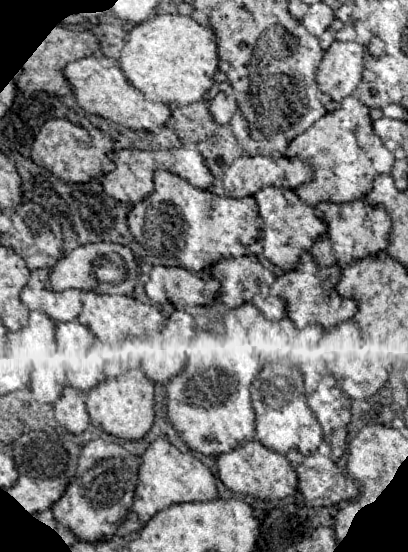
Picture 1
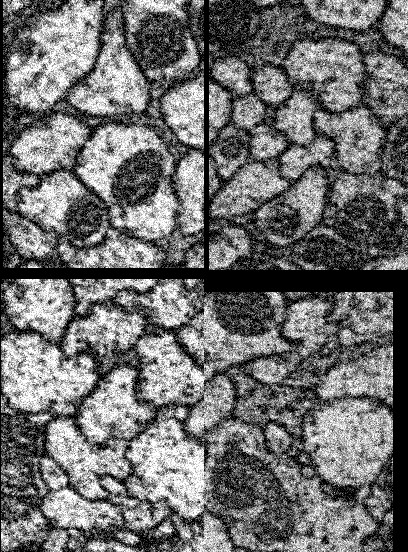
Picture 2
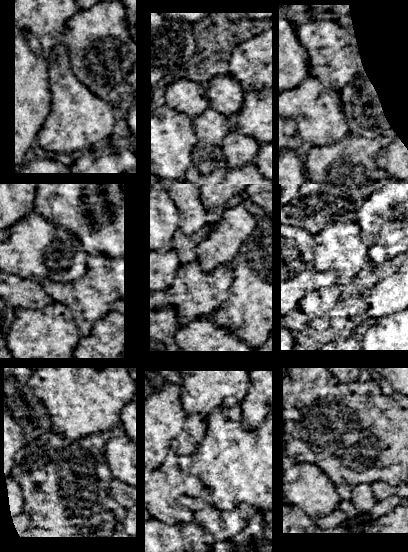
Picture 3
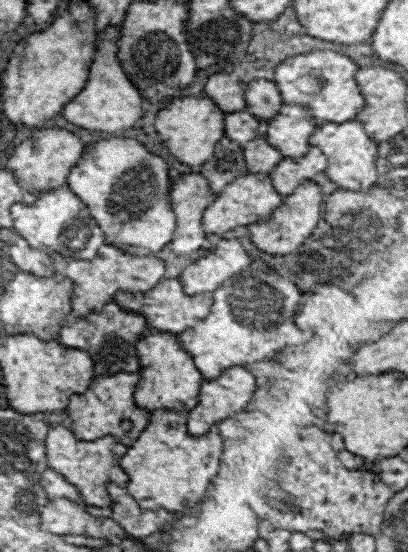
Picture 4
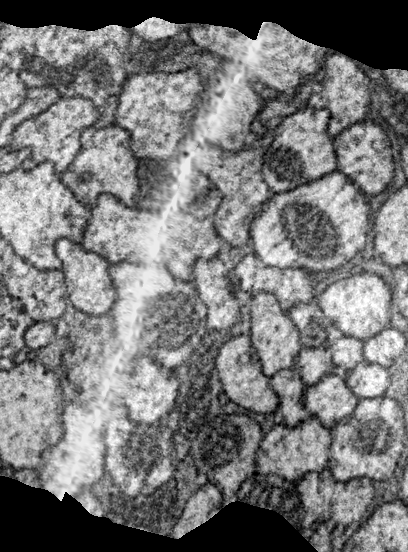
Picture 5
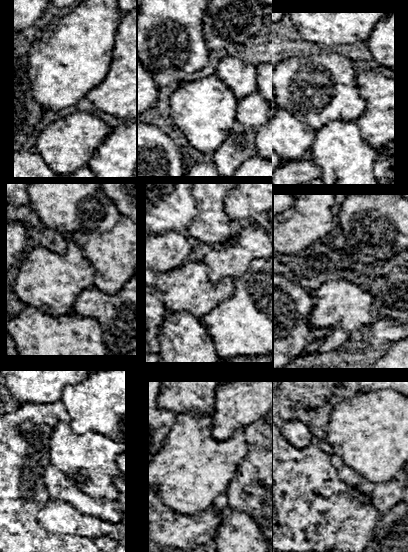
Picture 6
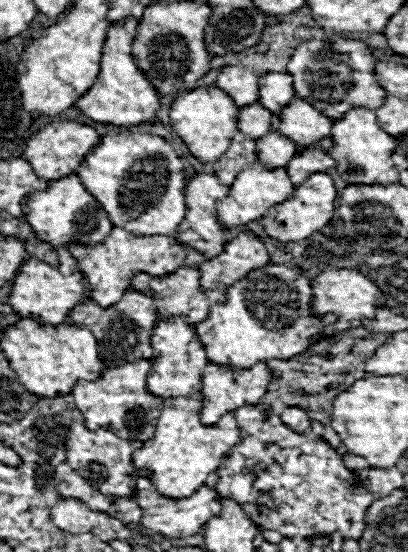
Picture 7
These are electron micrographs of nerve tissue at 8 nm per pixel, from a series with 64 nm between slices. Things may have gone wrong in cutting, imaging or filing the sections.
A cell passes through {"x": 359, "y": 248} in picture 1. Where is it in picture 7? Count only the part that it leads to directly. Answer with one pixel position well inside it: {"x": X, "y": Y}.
{"x": 119, "y": 401}

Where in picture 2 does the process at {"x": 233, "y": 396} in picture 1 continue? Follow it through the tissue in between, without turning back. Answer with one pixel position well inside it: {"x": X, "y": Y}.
{"x": 130, "y": 166}

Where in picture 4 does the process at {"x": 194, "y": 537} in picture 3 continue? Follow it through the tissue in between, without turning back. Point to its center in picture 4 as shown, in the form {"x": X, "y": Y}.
{"x": 61, "y": 517}

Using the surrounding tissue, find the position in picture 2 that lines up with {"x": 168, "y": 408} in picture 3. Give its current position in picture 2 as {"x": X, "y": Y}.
{"x": 124, "y": 388}

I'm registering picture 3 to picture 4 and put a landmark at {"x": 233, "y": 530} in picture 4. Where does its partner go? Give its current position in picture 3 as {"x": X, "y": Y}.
{"x": 318, "y": 501}

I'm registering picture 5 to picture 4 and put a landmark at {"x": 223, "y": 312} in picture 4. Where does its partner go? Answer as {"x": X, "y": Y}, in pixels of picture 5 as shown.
{"x": 171, "y": 286}

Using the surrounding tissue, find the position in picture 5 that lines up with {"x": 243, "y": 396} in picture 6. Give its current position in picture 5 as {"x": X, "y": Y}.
{"x": 92, "y": 281}

